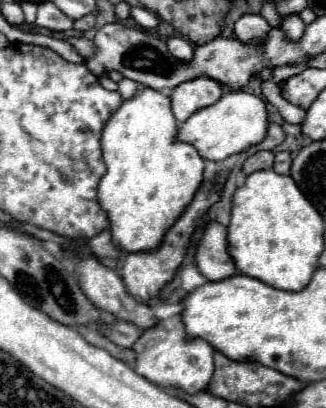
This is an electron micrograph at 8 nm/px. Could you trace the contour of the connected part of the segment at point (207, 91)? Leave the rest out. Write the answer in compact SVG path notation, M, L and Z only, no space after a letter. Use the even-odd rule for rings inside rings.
M195 78L179 84L171 96L171 108L179 122L185 122L193 112L215 104L223 96L223 90L211 78Z

